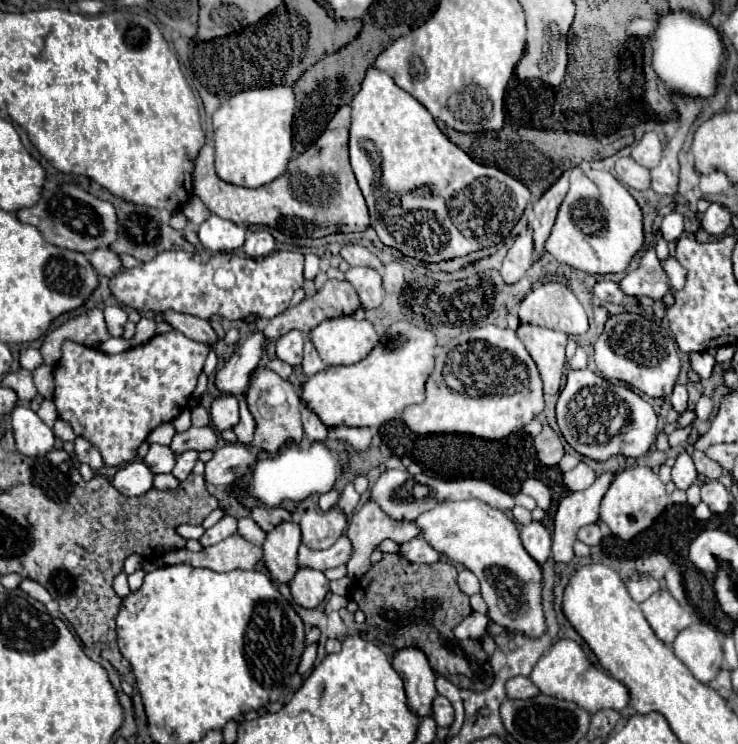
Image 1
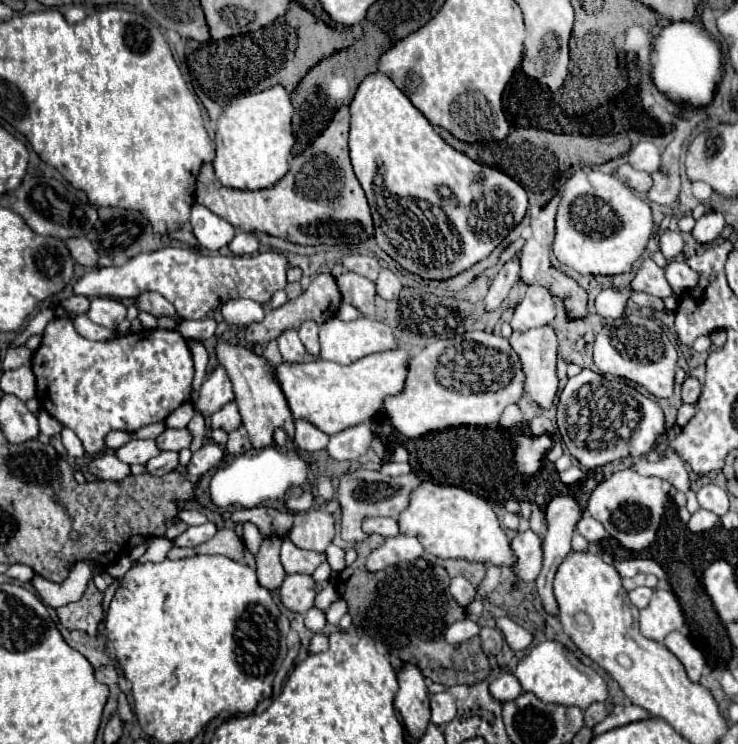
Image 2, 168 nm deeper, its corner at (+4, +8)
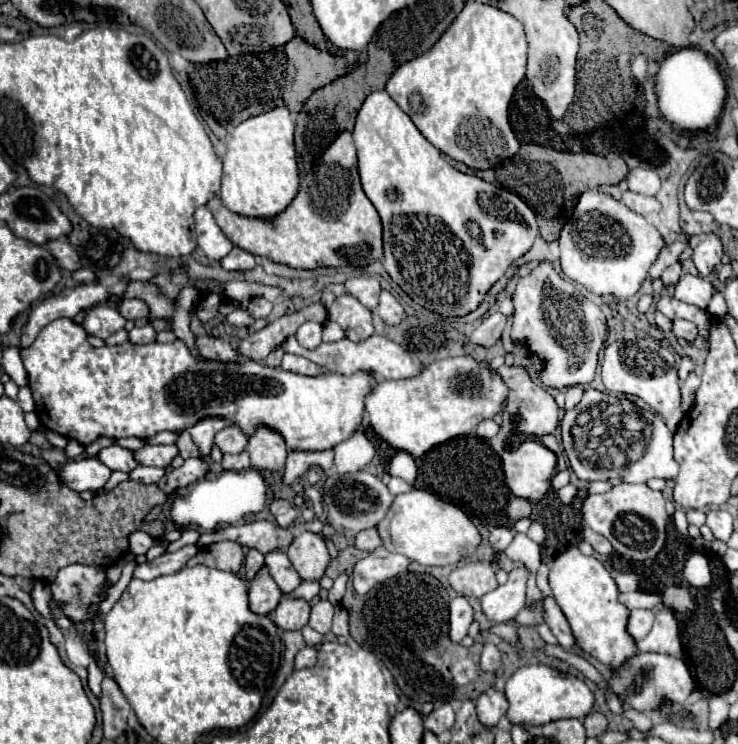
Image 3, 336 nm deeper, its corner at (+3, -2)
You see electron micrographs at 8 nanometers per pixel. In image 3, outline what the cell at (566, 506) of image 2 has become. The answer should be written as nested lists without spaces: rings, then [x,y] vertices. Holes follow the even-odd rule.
[[[545,598],[543,606],[545,606],[545,622],[553,630],[553,634],[557,636],[561,648],[569,650],[571,646],[575,646],[575,636],[571,632],[571,626],[569,626],[567,618],[563,616],[561,608],[557,606],[557,602],[553,598]]]

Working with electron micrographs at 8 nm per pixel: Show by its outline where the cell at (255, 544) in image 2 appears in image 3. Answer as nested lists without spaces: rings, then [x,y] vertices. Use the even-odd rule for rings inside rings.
[[[249,550],[247,558],[245,558],[245,576],[247,580],[253,580],[253,576],[259,572],[259,568],[263,566],[263,554],[257,550]]]

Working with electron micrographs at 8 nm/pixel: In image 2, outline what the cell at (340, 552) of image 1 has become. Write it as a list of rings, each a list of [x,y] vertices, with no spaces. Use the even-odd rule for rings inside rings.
[[[284,538],[280,560],[282,560],[282,566],[284,566],[286,574],[296,574],[296,572],[312,574],[318,568],[318,564],[322,564],[326,560],[326,554],[302,550],[296,544],[292,544],[292,540]]]

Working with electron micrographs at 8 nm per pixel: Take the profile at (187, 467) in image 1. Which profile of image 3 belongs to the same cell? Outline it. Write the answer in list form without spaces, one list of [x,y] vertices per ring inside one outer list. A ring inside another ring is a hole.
[[[137,466],[135,470],[129,472],[129,478],[141,484],[155,484],[165,476],[163,468],[155,468],[155,466]]]

